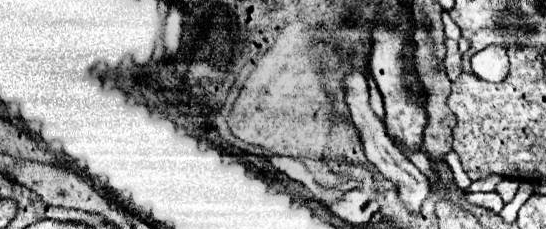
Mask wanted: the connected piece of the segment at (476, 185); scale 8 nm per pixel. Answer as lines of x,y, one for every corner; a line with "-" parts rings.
492,173
492,175
484,177
484,179
474,181
474,183
468,187
468,193
472,193
472,191
494,191
494,187
496,187
496,185
498,185
502,179
504,179
502,175

